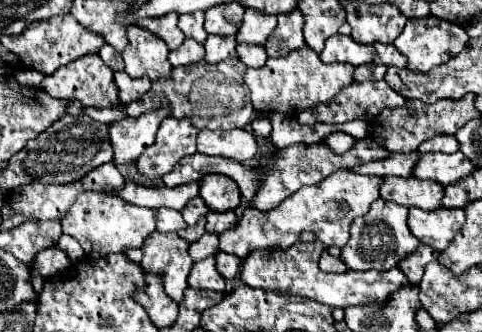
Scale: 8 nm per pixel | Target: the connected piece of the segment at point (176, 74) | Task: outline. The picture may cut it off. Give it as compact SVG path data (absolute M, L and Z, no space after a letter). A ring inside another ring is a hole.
M226 59L220 63L198 61L192 65L180 65L172 69L168 79L152 81L150 89L136 99L134 103L126 105L126 113L130 117L138 117L146 113L146 109L156 109L162 105L172 107L172 117L188 117L196 129L242 129L252 121L254 107L250 103L250 91L244 83L246 65L240 59ZM152 95L162 95L160 103L152 101Z

